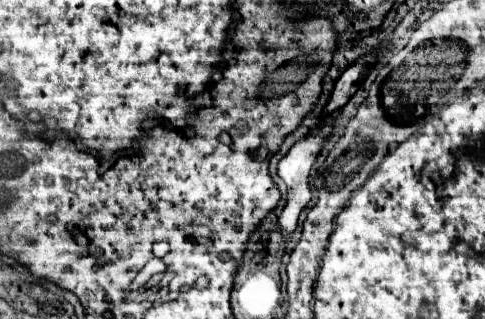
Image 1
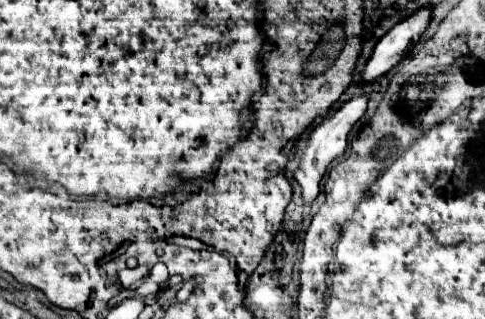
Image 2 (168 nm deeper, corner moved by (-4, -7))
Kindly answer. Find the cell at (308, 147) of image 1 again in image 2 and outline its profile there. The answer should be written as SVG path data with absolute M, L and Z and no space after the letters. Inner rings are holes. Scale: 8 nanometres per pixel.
M357 95L357 97L349 99L349 101L343 103L331 117L323 119L323 123L319 123L319 125L313 129L311 139L309 139L309 143L307 143L307 149L305 149L305 153L303 153L301 165L299 165L299 169L295 171L295 179L297 179L297 183L299 183L301 189L303 189L303 201L305 201L305 205L311 205L311 203L315 201L315 197L319 195L319 183L321 183L321 179L323 179L329 163L331 163L333 159L337 159L337 157L343 155L343 151L345 151L345 147L347 147L347 135L349 135L351 127L365 115L365 111L367 111L367 101L369 101L367 95Z

